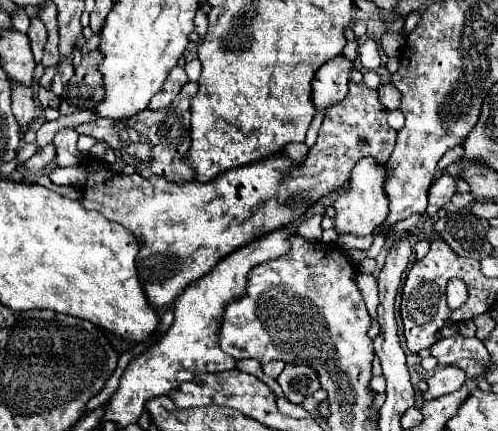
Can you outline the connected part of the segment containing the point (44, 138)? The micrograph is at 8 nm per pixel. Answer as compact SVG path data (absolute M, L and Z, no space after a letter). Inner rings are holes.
M55 120L55 122L45 122L45 124L37 130L37 140L35 140L33 144L35 144L37 148L43 148L43 146L51 144L57 130L61 130L61 124L57 124L57 120Z

